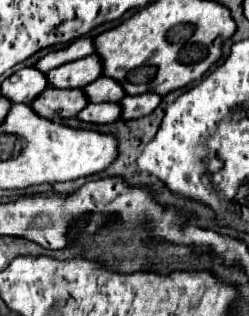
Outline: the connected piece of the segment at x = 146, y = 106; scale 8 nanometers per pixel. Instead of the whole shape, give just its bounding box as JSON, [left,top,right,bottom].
[121,92,161,120]

